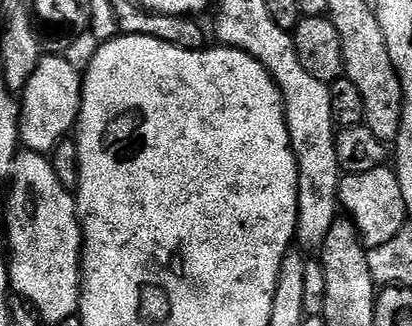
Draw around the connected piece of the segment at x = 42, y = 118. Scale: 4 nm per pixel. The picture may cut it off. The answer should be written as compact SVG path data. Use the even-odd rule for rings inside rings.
M40 56L33 79L23 88L19 114L19 139L24 150L50 154L67 133L76 128L83 102L83 79L80 70L68 63L66 56Z

